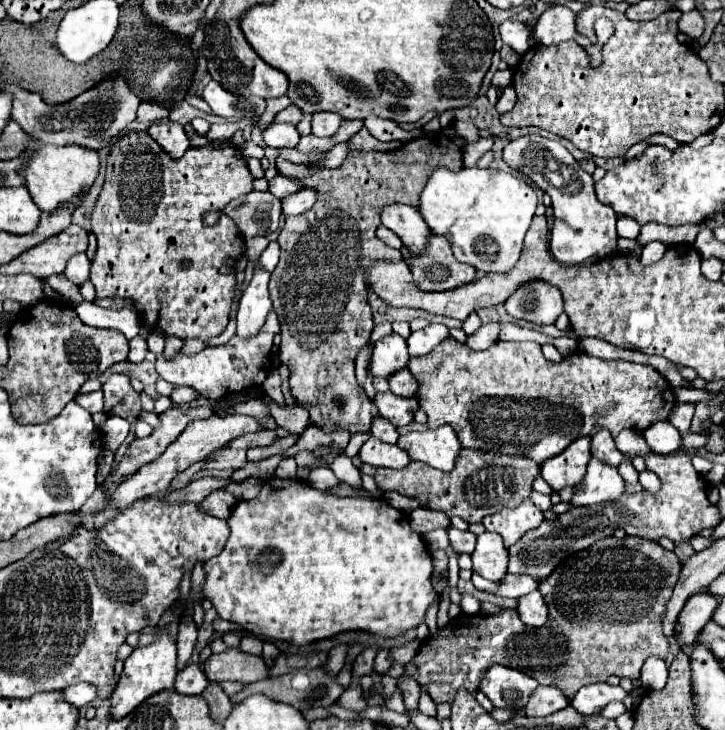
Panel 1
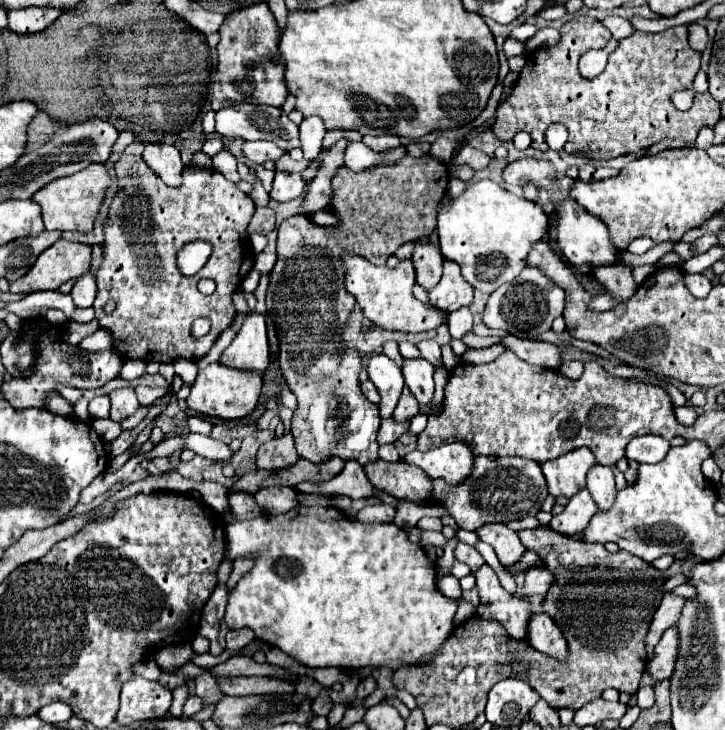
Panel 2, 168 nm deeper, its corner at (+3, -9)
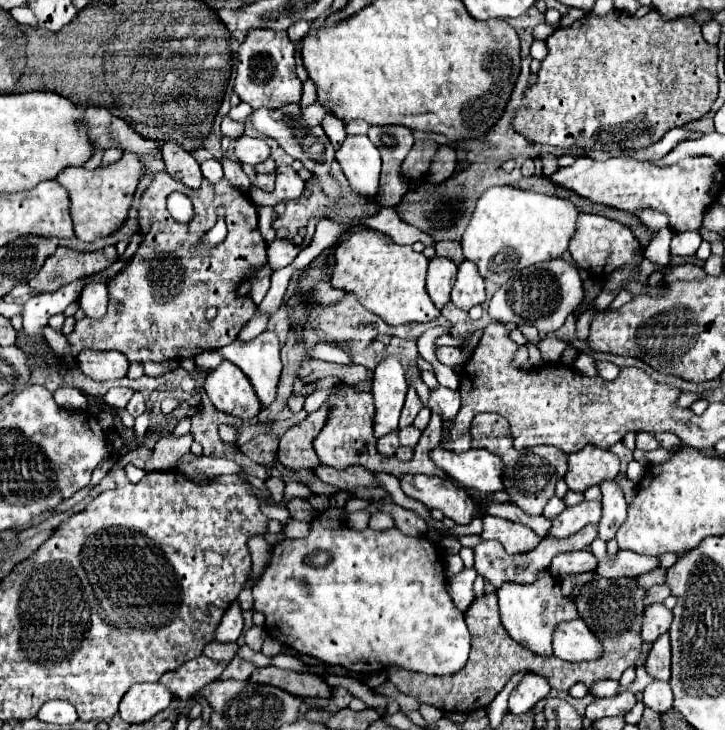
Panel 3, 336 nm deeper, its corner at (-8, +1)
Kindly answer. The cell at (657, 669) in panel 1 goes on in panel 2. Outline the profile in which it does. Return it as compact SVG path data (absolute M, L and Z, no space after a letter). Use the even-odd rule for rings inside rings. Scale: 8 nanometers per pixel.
M644 686L636 692L636 706L638 708L650 708L654 704L654 688L652 686Z

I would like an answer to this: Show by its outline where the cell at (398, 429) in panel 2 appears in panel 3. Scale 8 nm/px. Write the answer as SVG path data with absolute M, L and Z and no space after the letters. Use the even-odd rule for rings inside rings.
M395 428L393 432L389 432L387 436L381 436L377 440L377 450L385 456L391 456L395 452L395 448L399 448L399 428Z

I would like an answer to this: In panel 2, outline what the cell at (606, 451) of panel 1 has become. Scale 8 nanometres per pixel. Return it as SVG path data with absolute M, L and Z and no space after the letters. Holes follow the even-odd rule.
M596 464L588 472L588 492L592 494L592 500L600 510L610 510L612 502L616 500L616 486L614 486L614 474L608 466Z

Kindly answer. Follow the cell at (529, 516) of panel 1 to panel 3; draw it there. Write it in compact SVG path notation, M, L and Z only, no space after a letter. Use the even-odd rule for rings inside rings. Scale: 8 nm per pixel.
M495 516L483 518L481 538L499 540L509 554L529 552L539 542L539 536L531 528L527 528L519 522L511 522L511 520L503 520L503 518L495 518Z

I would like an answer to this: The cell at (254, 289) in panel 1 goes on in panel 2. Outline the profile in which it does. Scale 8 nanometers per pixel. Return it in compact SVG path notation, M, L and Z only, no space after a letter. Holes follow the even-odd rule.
M248 314L232 344L222 352L220 362L236 370L260 372L264 376L270 364L266 318L260 314Z

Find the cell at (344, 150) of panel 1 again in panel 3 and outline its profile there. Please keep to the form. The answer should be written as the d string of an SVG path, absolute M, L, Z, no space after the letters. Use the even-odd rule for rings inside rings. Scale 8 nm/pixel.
M279 166L275 190L262 194L262 191L251 189L249 195L257 205L273 206L284 200L297 200L303 194L303 188L305 188L305 180L291 166Z

